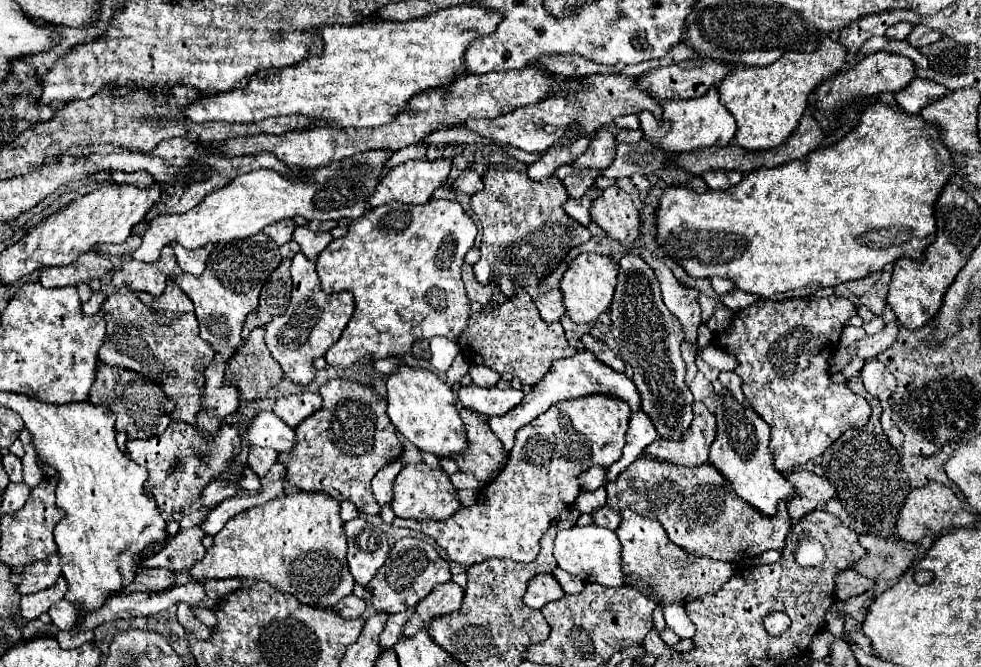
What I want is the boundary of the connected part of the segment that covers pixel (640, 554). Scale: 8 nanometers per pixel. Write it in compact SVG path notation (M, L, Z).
M622 510L622 522L616 536L622 544L622 574L624 584L638 588L642 594L650 596L658 606L670 602L688 604L700 596L716 594L734 574L734 564L720 562L712 558L692 558L684 548L668 540L664 528L654 518L644 518L632 510Z

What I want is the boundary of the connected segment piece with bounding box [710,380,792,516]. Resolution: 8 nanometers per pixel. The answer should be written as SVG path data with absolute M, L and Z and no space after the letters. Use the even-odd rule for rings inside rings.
M720 380L714 382L714 392L720 396L716 406L716 438L710 446L710 462L718 468L718 472L732 484L736 494L746 500L750 506L770 516L776 514L776 504L780 500L788 500L792 494L790 482L774 470L774 458L768 448L770 426L756 414L752 408L742 406Z

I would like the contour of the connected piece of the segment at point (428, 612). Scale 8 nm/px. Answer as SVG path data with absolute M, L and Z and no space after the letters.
M452 580L436 586L426 598L422 598L422 602L418 602L414 616L404 628L404 634L414 634L418 626L426 626L434 616L442 616L458 610L462 598L464 598L464 590Z

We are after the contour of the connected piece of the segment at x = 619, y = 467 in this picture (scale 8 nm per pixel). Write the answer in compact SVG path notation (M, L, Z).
M642 410L638 412L632 412L630 416L630 424L628 424L628 432L626 432L626 446L624 446L624 454L618 462L614 462L610 468L608 468L608 474L606 474L606 482L610 480L616 480L616 476L620 472L624 472L636 458L638 454L658 438L658 432L654 428L654 424L650 422L650 416L646 416Z

